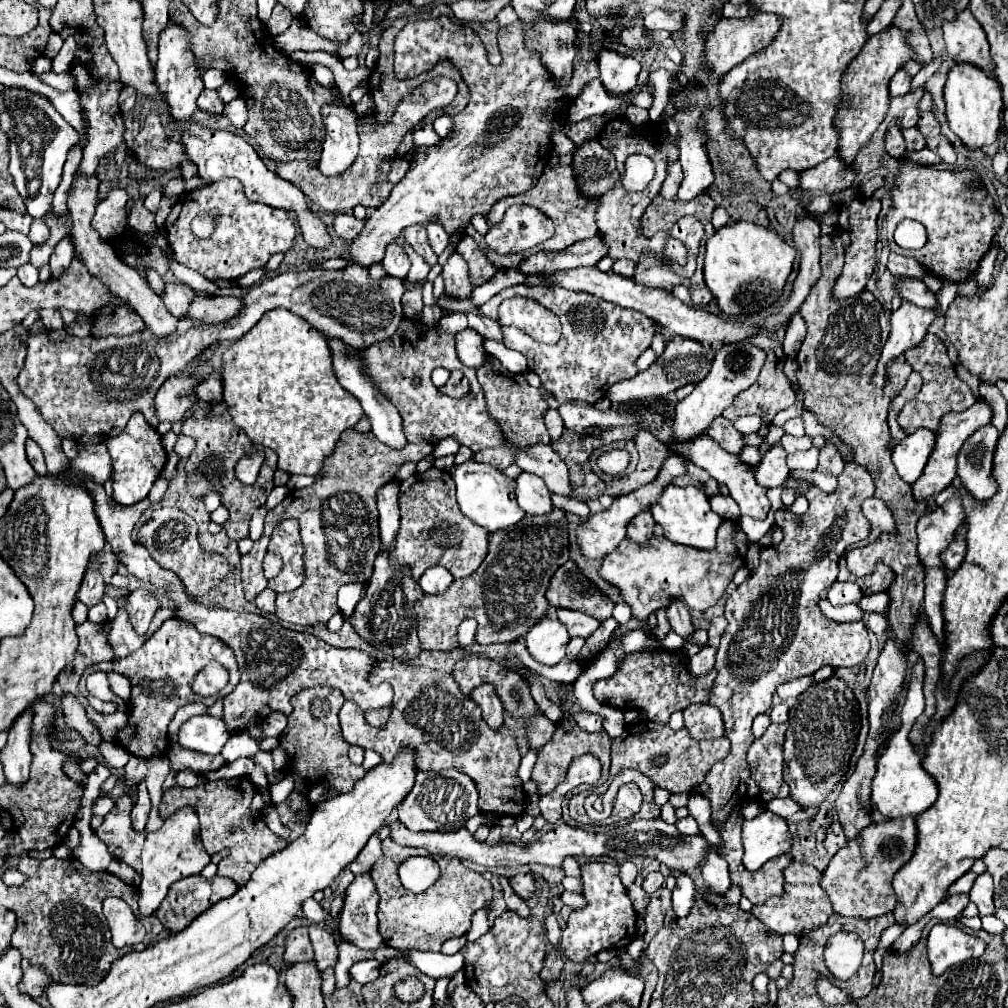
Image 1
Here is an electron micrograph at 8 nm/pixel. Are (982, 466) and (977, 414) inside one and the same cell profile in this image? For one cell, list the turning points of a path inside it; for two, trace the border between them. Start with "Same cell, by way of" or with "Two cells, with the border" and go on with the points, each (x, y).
Two cells, with the border (958, 483), (957, 458), (958, 453), (962, 450), (963, 444), (976, 431), (978, 431), (979, 428), (991, 424)

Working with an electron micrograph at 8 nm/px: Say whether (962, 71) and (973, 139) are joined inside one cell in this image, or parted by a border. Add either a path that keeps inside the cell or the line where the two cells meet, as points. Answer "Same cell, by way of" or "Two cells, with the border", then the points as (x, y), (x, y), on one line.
Same cell, by way of (971, 105)

